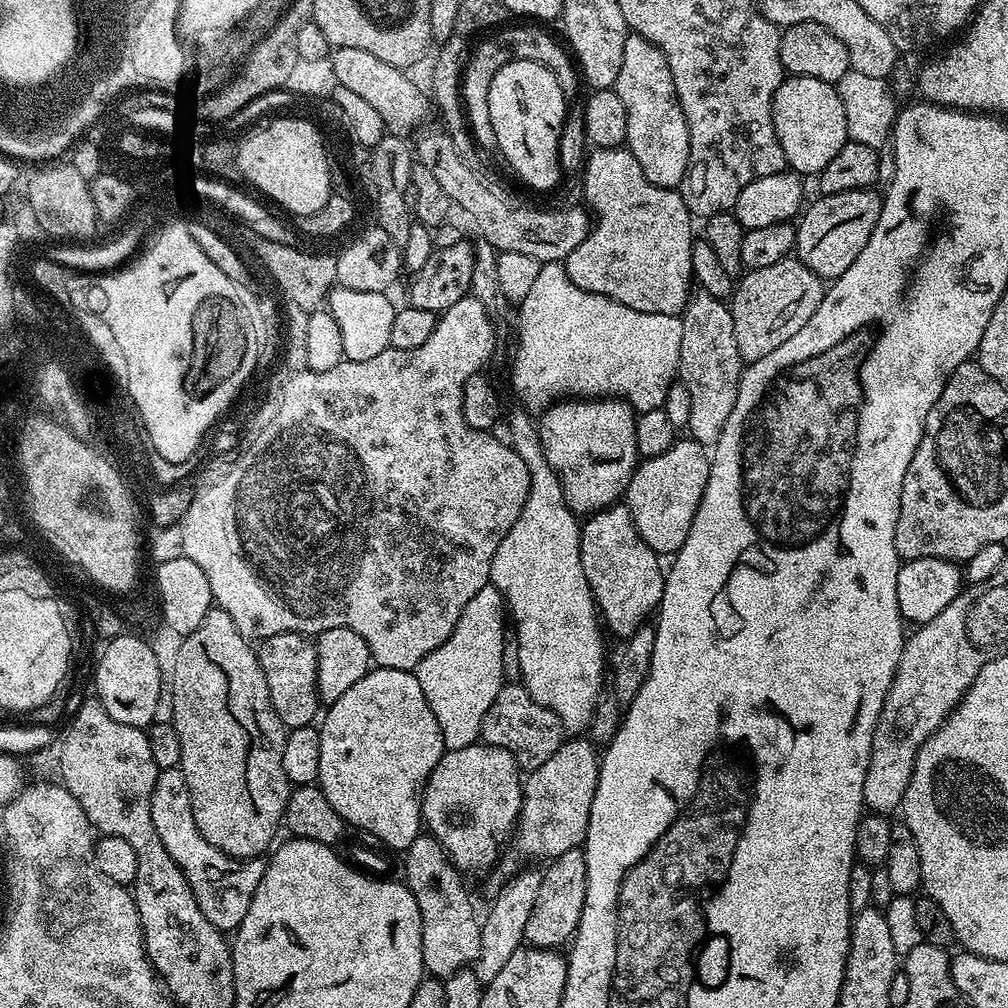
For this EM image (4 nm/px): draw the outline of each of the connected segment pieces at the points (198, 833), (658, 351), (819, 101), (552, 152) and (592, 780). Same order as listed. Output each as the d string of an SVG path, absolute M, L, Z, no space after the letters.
M166 768L161 771L159 778L154 782L154 794L150 794L150 818L154 822L154 830L158 830L158 838L162 838L162 846L174 862L182 870L186 882L190 882L190 890L210 923L219 928L221 932L228 934L240 927L242 918L246 918L246 910L250 910L250 902L254 898L254 890L258 890L258 882L262 882L265 861L257 858L255 860L235 860L232 856L222 854L206 838L202 838L202 830L194 822L194 810L190 802L190 790L186 786L186 778L179 768Z
M541 263L538 270L538 279L532 283L532 287L523 302L518 305L520 312L520 329L516 332L516 357L512 360L512 388L516 396L521 400L523 407L528 410L537 408L543 410L557 398L615 398L624 400L637 413L649 412L655 408L663 408L664 399L670 390L670 386L677 379L680 370L680 351L682 350L682 319L680 316L670 314L646 314L642 310L630 310L630 306L622 306L622 302L614 302L609 296L594 294L574 286L566 274L563 263Z
M788 76L778 86L772 103L772 117L774 118L774 134L778 134L778 142L782 146L782 154L786 154L786 162L791 171L801 177L815 177L842 150L844 144L849 143L847 134L846 107L837 92L837 85L827 84L818 78L809 76Z
M509 59L502 70L494 74L494 82L490 82L490 122L494 126L499 155L504 155L505 162L532 188L552 188L560 180L560 135L564 132L564 103L566 97L562 86L558 86L558 78L554 78L546 66L538 66L538 62Z
M568 738L561 742L542 766L523 777L524 797L514 825L517 850L544 862L558 854L566 854L566 850L581 847L599 777L597 745L587 738Z

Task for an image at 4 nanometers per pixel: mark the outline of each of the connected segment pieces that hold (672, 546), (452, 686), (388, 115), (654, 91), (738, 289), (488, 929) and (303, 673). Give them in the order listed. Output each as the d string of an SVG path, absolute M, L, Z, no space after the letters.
M691 438L677 439L666 454L649 456L637 463L628 483L626 503L642 542L646 542L657 556L671 557L682 542L686 542L686 534L690 534L711 469L709 449Z
M491 583L482 586L482 590L466 602L466 610L462 610L458 626L454 626L450 638L446 638L438 650L426 654L414 670L422 686L422 694L426 694L426 702L430 702L430 710L434 710L434 718L438 718L447 751L462 750L480 740L480 727L486 718L486 710L494 706L498 690L506 683L504 620L506 624L504 596Z
M353 48L335 49L330 61L336 72L337 85L354 90L354 94L370 102L370 106L382 114L384 127L391 135L407 137L411 128L419 129L419 124L427 118L429 97L426 92L424 97L423 90L408 77L409 73L405 69L390 66L390 62L382 62L382 58L374 58L374 54L366 50Z
M629 34L614 91L626 106L626 147L638 158L642 174L654 186L679 189L688 165L690 134L662 50L646 38Z
M795 255L782 258L771 266L745 271L739 277L730 297L734 318L734 338L738 342L741 361L766 358L770 350L778 350L782 342L794 338L810 318L820 309L826 291L825 281L810 270Z
M528 868L520 872L496 897L488 908L488 913L483 913L480 925L480 953L475 962L476 977L480 983L488 985L498 978L502 966L510 962L510 954L514 954L525 943L524 931L526 921L530 918L530 910L534 910L534 901L538 898L538 886L542 886L542 875L539 871Z
M283 632L259 641L258 655L262 674L266 674L270 702L274 706L278 718L284 723L285 729L309 727L317 719L322 708L322 701L316 685L318 658L316 657L315 643L309 637L302 636L298 632Z

